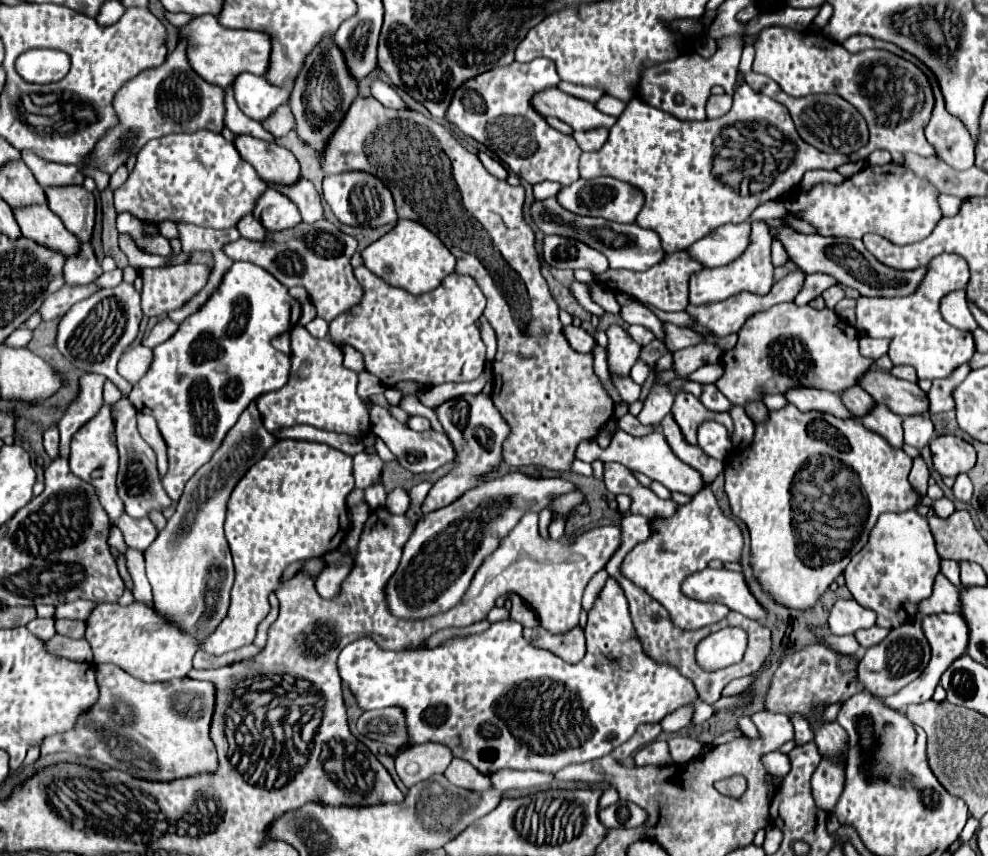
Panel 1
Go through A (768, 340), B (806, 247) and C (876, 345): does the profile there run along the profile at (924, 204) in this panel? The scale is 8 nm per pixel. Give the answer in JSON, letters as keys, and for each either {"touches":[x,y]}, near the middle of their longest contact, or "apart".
{"A":"apart","B":{"touches":[839,236]},"C":"apart"}

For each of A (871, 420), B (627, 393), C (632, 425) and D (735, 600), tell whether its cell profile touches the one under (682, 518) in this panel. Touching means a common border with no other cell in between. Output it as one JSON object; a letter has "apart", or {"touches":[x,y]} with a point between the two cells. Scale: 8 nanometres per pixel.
{"A":"apart","B":"apart","C":"apart","D":{"touches":[697,598]}}

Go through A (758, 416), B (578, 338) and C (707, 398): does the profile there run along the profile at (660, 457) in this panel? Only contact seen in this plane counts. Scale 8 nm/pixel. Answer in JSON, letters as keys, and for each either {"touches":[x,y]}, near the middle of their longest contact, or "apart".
{"A":"apart","B":"apart","C":"apart"}

